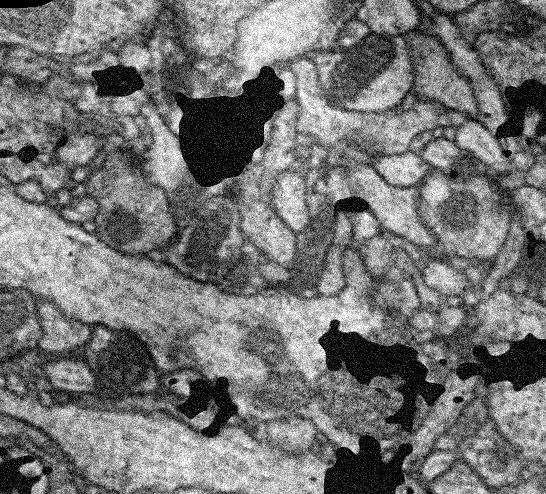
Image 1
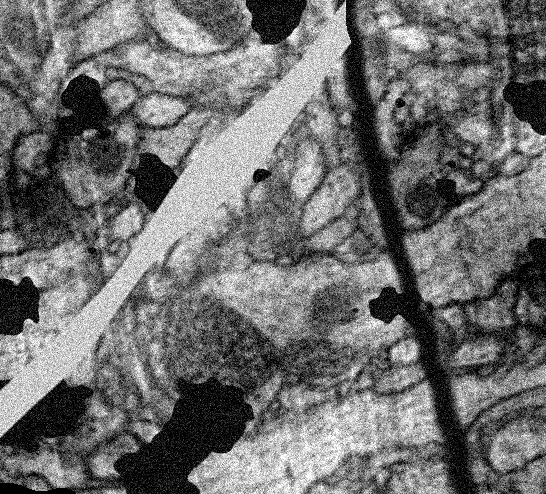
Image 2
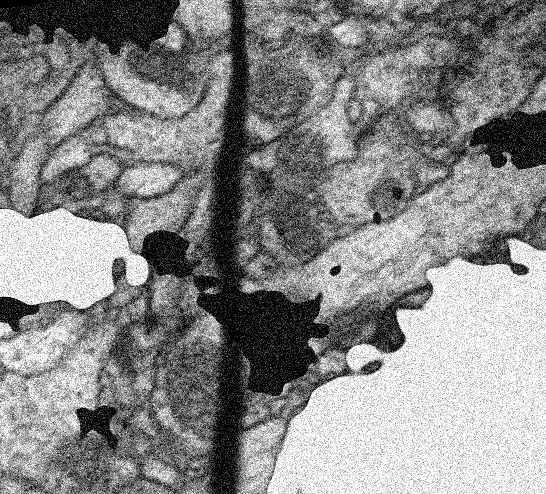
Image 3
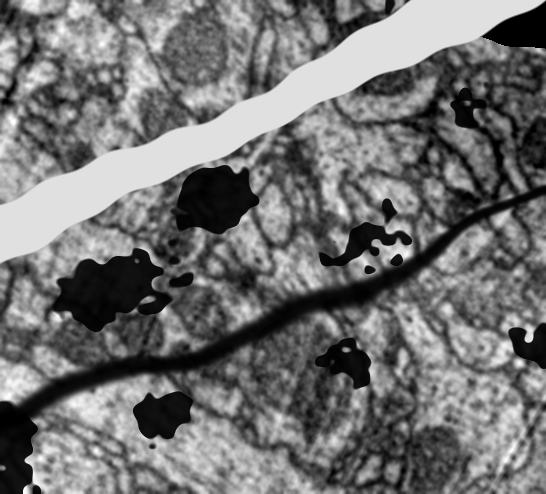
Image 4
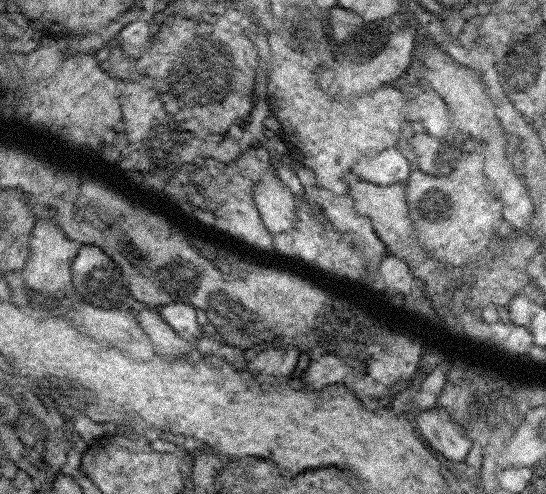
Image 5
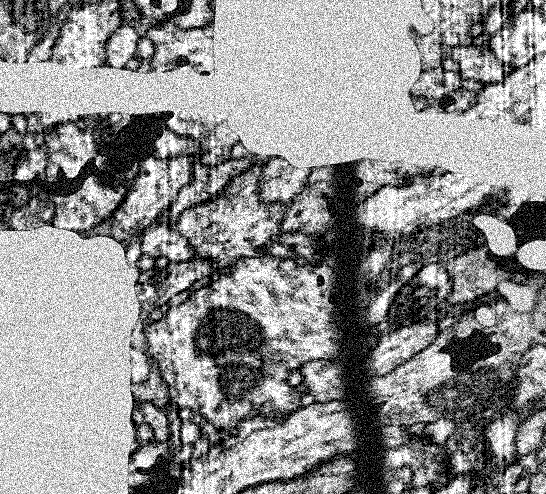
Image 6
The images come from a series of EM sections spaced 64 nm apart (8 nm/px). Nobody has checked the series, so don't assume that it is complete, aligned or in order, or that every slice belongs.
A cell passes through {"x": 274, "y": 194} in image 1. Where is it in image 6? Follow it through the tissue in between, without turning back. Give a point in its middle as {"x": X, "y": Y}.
{"x": 284, "y": 175}

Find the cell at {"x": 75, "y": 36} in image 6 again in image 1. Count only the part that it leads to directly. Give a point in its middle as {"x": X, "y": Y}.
{"x": 436, "y": 78}

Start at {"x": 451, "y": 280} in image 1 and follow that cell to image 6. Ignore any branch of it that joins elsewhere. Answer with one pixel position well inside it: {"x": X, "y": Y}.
{"x": 159, "y": 243}

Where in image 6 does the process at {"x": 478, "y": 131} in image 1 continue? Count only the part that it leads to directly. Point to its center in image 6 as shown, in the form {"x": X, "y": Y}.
{"x": 121, "y": 45}

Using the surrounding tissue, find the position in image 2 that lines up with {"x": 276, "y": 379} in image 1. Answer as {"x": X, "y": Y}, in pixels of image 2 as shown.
{"x": 317, "y": 347}

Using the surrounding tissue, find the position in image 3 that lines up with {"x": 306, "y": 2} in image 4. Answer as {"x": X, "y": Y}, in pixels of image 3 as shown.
{"x": 209, "y": 32}

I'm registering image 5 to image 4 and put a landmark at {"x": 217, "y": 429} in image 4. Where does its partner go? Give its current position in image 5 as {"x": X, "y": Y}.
{"x": 271, "y": 388}

